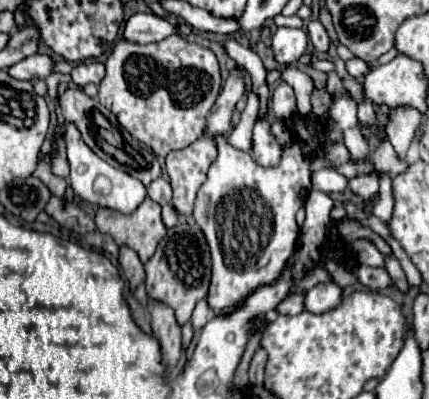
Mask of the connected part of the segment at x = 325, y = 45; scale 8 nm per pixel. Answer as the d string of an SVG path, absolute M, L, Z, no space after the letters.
M311 19L307 31L309 31L309 39L311 39L315 51L327 51L327 49L329 49L329 43L331 43L331 41L329 41L329 35L327 35L327 31L325 31L325 27L321 25L319 19Z

